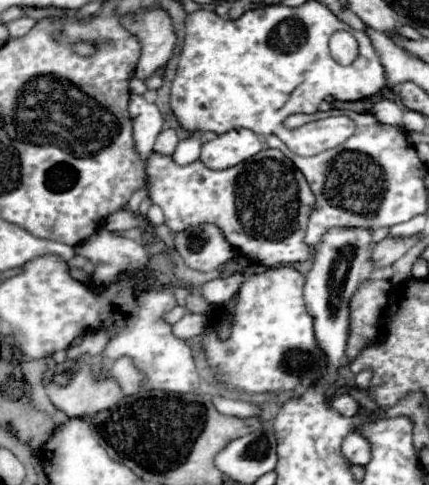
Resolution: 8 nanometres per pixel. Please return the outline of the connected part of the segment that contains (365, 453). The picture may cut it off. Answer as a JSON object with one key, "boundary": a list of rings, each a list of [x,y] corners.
{"boundary":[[[353,430],[345,440],[343,440],[343,454],[351,464],[361,464],[365,466],[371,460],[371,446],[367,438],[363,438],[357,430]]]}

